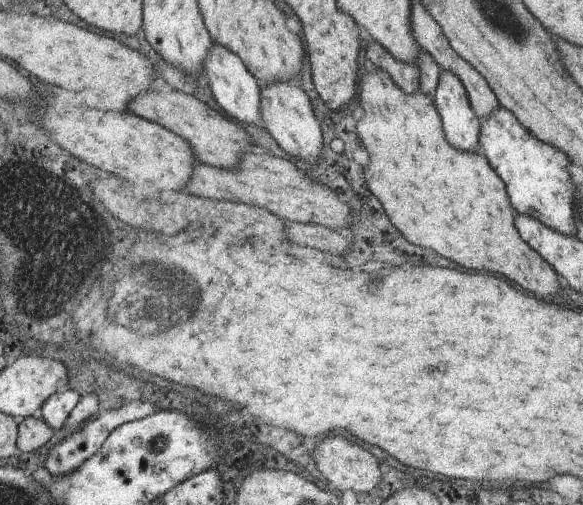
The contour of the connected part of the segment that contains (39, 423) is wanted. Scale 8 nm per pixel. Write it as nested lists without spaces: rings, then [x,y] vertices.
[[[38,413],[19,421],[18,450],[19,452],[35,452],[49,444],[56,430],[51,428],[43,416]]]

